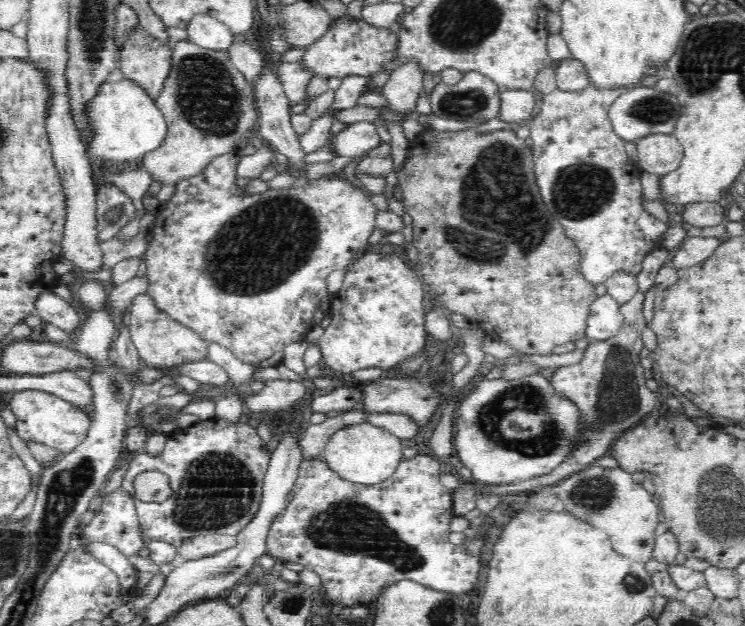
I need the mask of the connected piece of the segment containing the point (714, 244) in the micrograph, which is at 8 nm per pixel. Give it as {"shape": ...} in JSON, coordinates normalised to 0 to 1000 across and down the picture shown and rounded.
{"shape":[[[922,377],[907,395],[907,428],[922,427],[950,412],[969,387],[968,377]]]}

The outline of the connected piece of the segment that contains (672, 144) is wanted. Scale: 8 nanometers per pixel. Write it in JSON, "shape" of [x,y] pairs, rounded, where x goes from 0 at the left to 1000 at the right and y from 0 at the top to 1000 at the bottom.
{"shape":[[[871,214],[852,230],[860,272],[894,283],[913,268],[918,238],[903,214]]]}

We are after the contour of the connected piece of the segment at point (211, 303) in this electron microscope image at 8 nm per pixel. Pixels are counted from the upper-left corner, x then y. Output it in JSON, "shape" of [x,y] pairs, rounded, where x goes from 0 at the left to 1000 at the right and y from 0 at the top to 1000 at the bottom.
{"shape":[[[315,241],[298,246],[281,259],[271,272],[258,281],[242,283],[231,291],[231,310],[215,323],[205,356],[193,371],[195,388],[189,404],[184,406],[187,423],[191,425],[193,463],[189,474],[199,476],[207,492],[250,524],[263,530],[266,538],[279,553],[293,553],[315,572],[346,586],[357,586],[376,580],[379,553],[389,546],[408,543],[411,529],[420,521],[420,500],[430,487],[432,476],[439,473],[438,442],[447,431],[459,431],[478,409],[491,399],[491,387],[503,361],[503,348],[509,339],[499,323],[499,307],[475,291],[459,286],[456,280],[442,280],[430,284],[401,284],[391,297],[361,300],[349,310],[333,310],[328,300],[317,296],[318,265],[322,249]]]}

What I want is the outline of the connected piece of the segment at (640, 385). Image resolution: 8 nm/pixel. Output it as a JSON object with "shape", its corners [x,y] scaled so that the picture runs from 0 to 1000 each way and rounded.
{"shape":[[[856,465],[851,473],[846,474],[843,482],[831,486],[831,495],[836,503],[835,524],[827,534],[823,534],[821,540],[816,540],[815,545],[795,545],[787,556],[787,567],[781,577],[746,588],[742,601],[738,604],[744,617],[752,623],[752,628],[761,629],[762,634],[768,636],[768,641],[776,645],[788,669],[788,676],[796,679],[796,684],[788,692],[789,704],[787,709],[779,712],[768,725],[768,732],[772,732],[781,741],[792,740],[799,732],[811,727],[816,709],[821,706],[827,695],[838,687],[843,687],[844,682],[854,681],[854,676],[859,674],[856,665],[866,666],[870,658],[877,655],[881,645],[887,644],[885,629],[866,618],[863,588],[859,583],[859,564],[866,561],[862,554],[859,535],[867,521],[863,502],[864,476],[864,470]]]}

